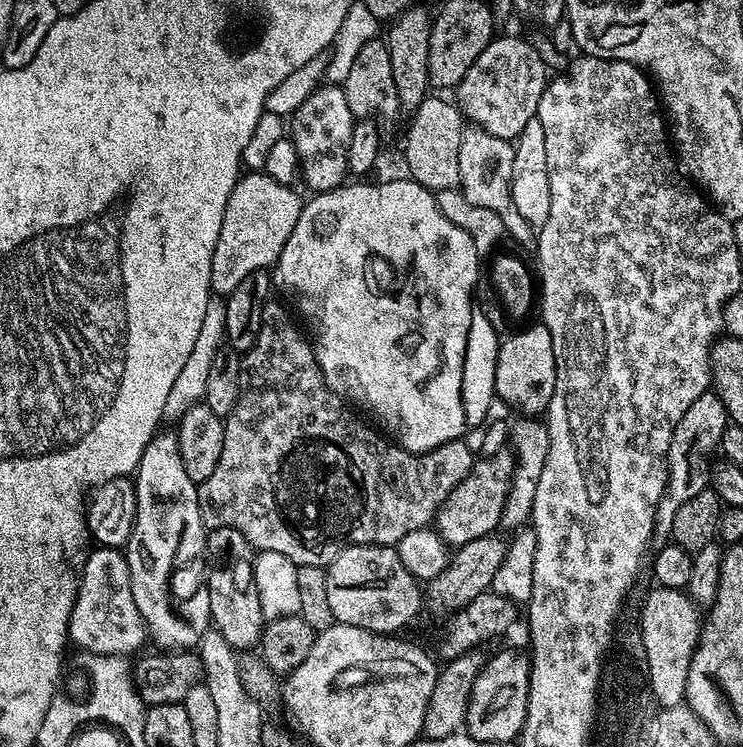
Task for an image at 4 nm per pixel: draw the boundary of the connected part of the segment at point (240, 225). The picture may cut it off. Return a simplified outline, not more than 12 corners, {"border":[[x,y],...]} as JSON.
{"border":[[241,175],[210,282],[227,298],[271,269],[298,222],[295,187]]}

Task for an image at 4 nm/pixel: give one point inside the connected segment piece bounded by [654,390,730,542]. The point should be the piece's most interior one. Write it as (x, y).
(697, 437)

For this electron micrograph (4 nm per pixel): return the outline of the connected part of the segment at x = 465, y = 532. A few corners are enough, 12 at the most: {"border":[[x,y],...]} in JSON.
{"border":[[516,457],[473,463],[436,511],[435,531],[459,546],[501,527]]}

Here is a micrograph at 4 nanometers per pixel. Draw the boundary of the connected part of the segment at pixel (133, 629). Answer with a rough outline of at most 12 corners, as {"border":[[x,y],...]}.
{"border":[[121,549],[89,551],[68,638],[100,658],[149,639]]}

